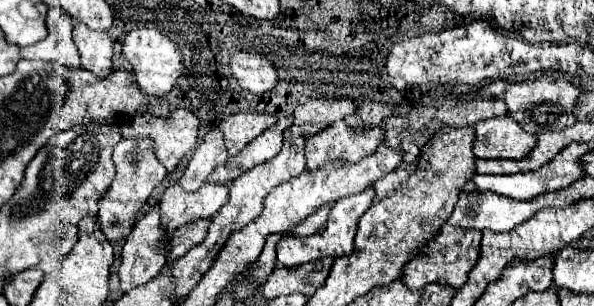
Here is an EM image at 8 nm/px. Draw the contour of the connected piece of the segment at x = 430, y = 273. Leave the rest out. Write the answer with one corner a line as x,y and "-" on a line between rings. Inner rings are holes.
445,222
441,226
441,232
435,236
435,240
431,240
425,246
427,256
415,258
413,262
409,262
409,266
405,268
405,274
403,274
403,282
409,288
417,288
417,290
423,290
431,282
449,284
455,290
459,290
467,280
467,274
473,270
473,266
479,260
481,238
483,238
483,234
477,230
473,232
473,228
457,228
457,226
451,226

